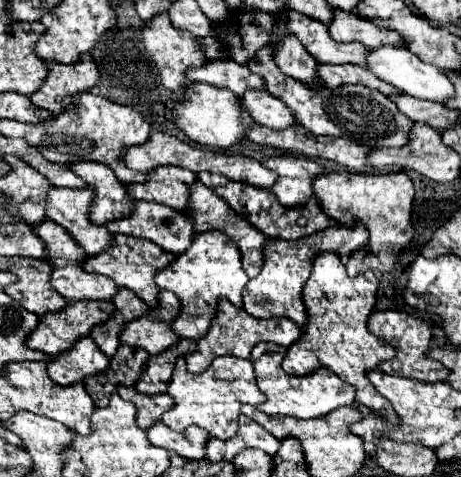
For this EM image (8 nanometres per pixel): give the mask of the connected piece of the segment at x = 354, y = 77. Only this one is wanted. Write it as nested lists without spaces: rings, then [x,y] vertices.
[[[318,65],[316,73],[318,73],[318,79],[326,87],[338,87],[338,85],[346,85],[346,83],[360,83],[364,87],[378,89],[386,95],[398,93],[398,89],[394,89],[392,85],[386,85],[384,81],[378,81],[378,77],[374,77],[366,67],[360,67],[360,65]]]

